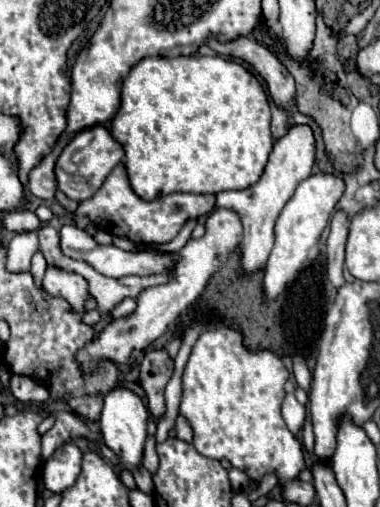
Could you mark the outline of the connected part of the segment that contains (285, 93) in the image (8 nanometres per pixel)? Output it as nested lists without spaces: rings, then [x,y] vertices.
[[[211,38],[207,40],[207,46],[211,46],[221,56],[239,58],[251,64],[267,82],[273,102],[283,110],[291,110],[295,104],[295,80],[269,48],[249,38],[237,38],[233,42],[217,42]]]

